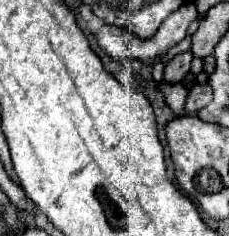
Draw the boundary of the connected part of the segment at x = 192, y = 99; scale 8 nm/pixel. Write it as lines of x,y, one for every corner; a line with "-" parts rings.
198,84
188,92
186,98
186,114
196,114
200,108
204,108
212,100
212,88
208,84

